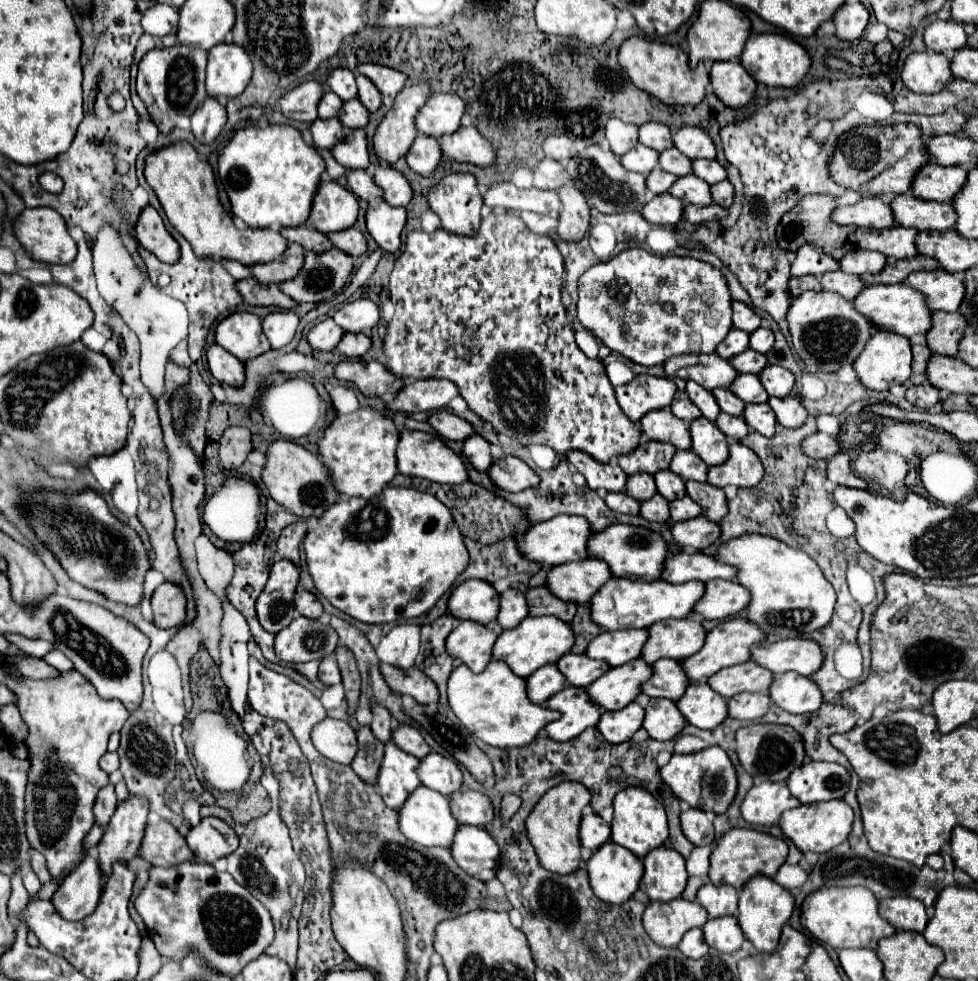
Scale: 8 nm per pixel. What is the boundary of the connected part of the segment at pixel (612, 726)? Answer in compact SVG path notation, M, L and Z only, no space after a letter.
M630 702L624 710L604 712L598 722L598 730L608 742L620 744L630 740L634 732L642 726L642 722L644 722L644 708L636 702Z

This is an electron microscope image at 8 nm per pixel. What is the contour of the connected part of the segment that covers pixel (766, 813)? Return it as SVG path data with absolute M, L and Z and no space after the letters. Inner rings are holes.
M758 782L754 784L740 804L740 814L748 824L772 826L784 810L796 808L800 802L790 794L784 782Z

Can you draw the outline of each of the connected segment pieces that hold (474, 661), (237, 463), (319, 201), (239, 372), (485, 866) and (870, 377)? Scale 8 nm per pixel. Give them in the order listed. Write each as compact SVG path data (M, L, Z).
M460 620L446 640L446 650L470 670L482 672L492 660L492 646L498 634L486 624L474 620Z
M228 428L220 436L220 462L226 470L238 470L252 450L248 428Z
M322 182L312 204L312 214L308 226L332 234L356 224L358 200L356 196L340 186L338 182Z
M212 344L206 352L206 360L208 360L208 368L210 368L212 376L220 384L228 384L232 388L244 386L244 382L246 382L244 364L240 360L236 360L228 350L224 350L218 344Z
M460 824L450 846L456 864L478 880L490 880L500 864L500 850L482 826Z
M878 330L866 344L864 352L854 362L854 370L858 372L860 382L870 390L888 390L894 384L904 384L912 374L912 348L906 336Z

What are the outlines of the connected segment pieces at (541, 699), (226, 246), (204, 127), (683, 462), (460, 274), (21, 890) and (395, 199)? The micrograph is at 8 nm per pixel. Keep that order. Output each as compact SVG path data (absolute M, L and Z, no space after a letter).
M556 664L542 666L526 682L528 682L528 698L532 698L532 702L536 704L544 704L548 698L558 694L566 686L564 674L560 674Z
M178 142L156 150L146 158L144 176L156 192L170 224L192 244L198 258L222 258L236 260L244 266L272 262L284 254L288 242L274 230L238 230L232 216L224 210L218 198L214 172L206 160L200 160L198 152L188 142Z
M206 98L204 106L200 106L192 114L192 134L202 144L212 144L220 136L224 124L226 124L226 110L214 98Z
M676 450L672 464L670 464L670 470L676 472L678 476L682 476L684 480L706 482L708 466L692 450Z
M510 212L488 214L486 218L482 218L482 226L476 236L458 236L458 234L446 232L442 228L432 234L422 232L422 230L410 232L406 236L406 248L404 248L402 256L396 260L394 270L390 274L390 300L394 302L396 312L394 312L392 320L388 322L388 336L384 338L384 354L388 356L388 370L392 374L404 376L404 378L448 378L448 380L452 380L458 386L460 396L470 404L470 408L482 420L490 422L498 434L516 438L524 446L546 444L560 454L564 454L568 450L584 450L584 452L592 454L592 458L596 458L604 464L610 462L618 454L632 452L640 444L642 430L618 406L614 388L604 372L602 362L588 358L576 346L574 330L572 330L570 322L566 320L566 310L560 302L562 276L564 276L564 260L562 260L562 254L560 254L558 246L554 244L554 240L550 236L534 234L532 230L528 230L528 226L522 222L520 216L510 214Z
M18 870L14 876L11 876L11 895L8 901L8 915L15 921L17 920L21 910L27 905L29 901L29 894L25 889L22 881L22 871Z
M378 164L374 172L374 182L384 188L384 200L390 206L406 206L414 196L414 190L406 176L392 166Z

